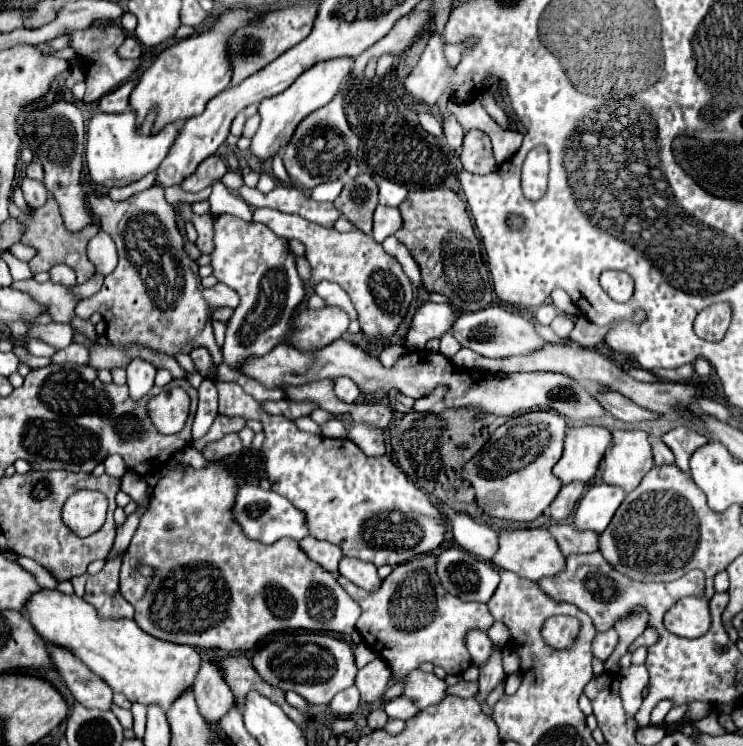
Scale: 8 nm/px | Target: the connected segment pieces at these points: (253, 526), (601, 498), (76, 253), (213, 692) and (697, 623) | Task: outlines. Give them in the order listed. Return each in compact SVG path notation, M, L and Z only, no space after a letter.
M243 485L237 493L237 501L233 507L233 515L237 523L243 527L245 535L251 539L257 539L261 543L275 543L283 537L293 537L297 541L309 537L307 517L301 509L297 509L293 503L289 503L285 497L277 495L275 491L265 491L257 485Z
M605 483L593 485L577 503L573 513L573 527L577 531L605 531L623 499L623 489L615 489L613 485Z
M49 197L43 207L29 209L29 211L19 209L19 207L11 201L11 203L9 203L9 215L25 225L25 233L21 235L21 243L31 245L31 247L37 249L37 255L35 255L35 259L31 261L31 271L33 271L33 273L49 271L53 265L59 265L59 263L69 265L69 267L77 273L77 283L85 283L85 281L95 273L93 263L87 259L85 247L87 247L87 241L99 231L97 225L91 225L91 227L85 229L83 233L71 233L71 231L63 229L63 219L61 219L61 213L59 213L59 205L57 205L57 201L55 201L53 197Z
M203 661L199 677L195 679L195 699L201 717L209 725L217 725L221 717L235 705L229 685L223 681L219 667L213 661Z
M701 595L679 599L667 613L663 623L667 631L686 638L697 638L709 630L711 613L699 613Z

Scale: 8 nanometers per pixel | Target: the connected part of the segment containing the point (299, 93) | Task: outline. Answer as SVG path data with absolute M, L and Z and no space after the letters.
M335 59L335 61L327 61L327 63L323 61L323 63L307 69L307 73L297 77L297 81L289 89L285 89L283 93L263 99L261 105L259 105L261 125L259 125L257 133L251 137L249 151L259 159L271 159L273 155L281 153L285 149L285 145L291 141L297 125L309 113L321 109L323 105L327 105L337 95L345 77L349 75L351 67L353 67L353 59Z

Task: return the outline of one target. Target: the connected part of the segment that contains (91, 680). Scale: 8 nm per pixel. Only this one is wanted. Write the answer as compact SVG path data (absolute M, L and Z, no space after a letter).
M49 645L49 655L67 689L79 703L83 703L89 709L111 709L111 689L107 689L107 683L95 673L91 673L91 669L87 669L87 665L83 665L83 661L75 657L71 649Z

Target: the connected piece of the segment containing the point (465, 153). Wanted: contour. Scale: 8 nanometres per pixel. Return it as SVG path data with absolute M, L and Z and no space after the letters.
M469 131L461 149L461 163L469 173L493 173L497 163L489 153L489 139L485 133Z

